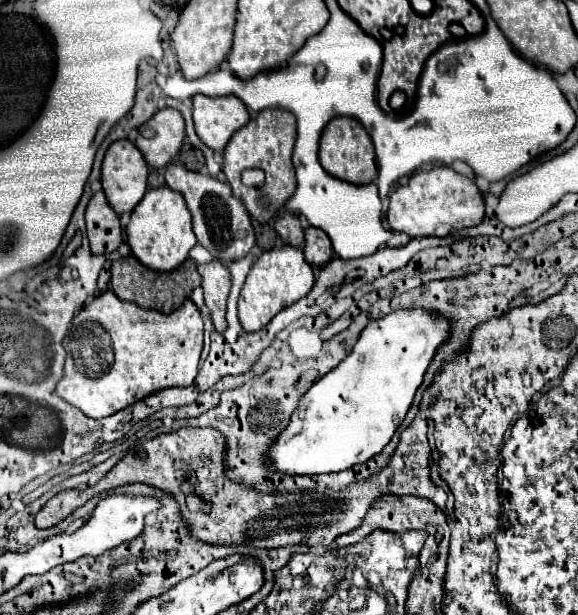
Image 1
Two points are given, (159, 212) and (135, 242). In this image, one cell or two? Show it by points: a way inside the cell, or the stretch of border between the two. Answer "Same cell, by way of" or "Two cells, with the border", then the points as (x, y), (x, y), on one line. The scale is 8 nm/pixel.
Same cell, by way of (142, 224)

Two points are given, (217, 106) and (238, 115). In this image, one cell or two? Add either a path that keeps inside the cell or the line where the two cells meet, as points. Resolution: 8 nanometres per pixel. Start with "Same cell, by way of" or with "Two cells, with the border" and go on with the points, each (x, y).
Same cell, by way of (228, 117)

